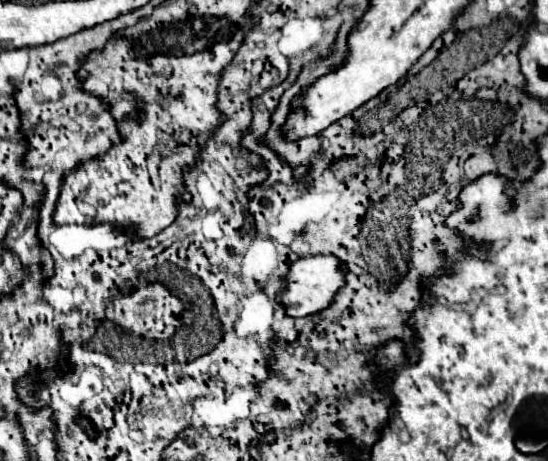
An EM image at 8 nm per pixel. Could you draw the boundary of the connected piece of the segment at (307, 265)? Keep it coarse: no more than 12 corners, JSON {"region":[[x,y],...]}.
{"region":[[334,256],[288,266],[278,294],[286,316],[324,310],[344,286]]}

